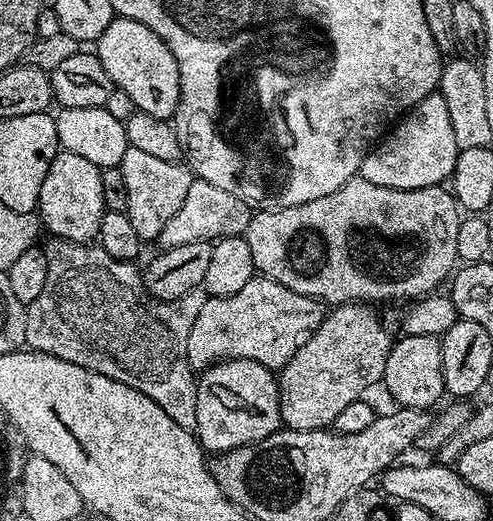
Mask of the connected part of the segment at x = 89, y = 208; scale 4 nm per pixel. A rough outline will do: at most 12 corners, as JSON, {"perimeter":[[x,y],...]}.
{"perimeter":[[60,150],[37,214],[54,238],[89,243],[104,210],[101,168]]}

